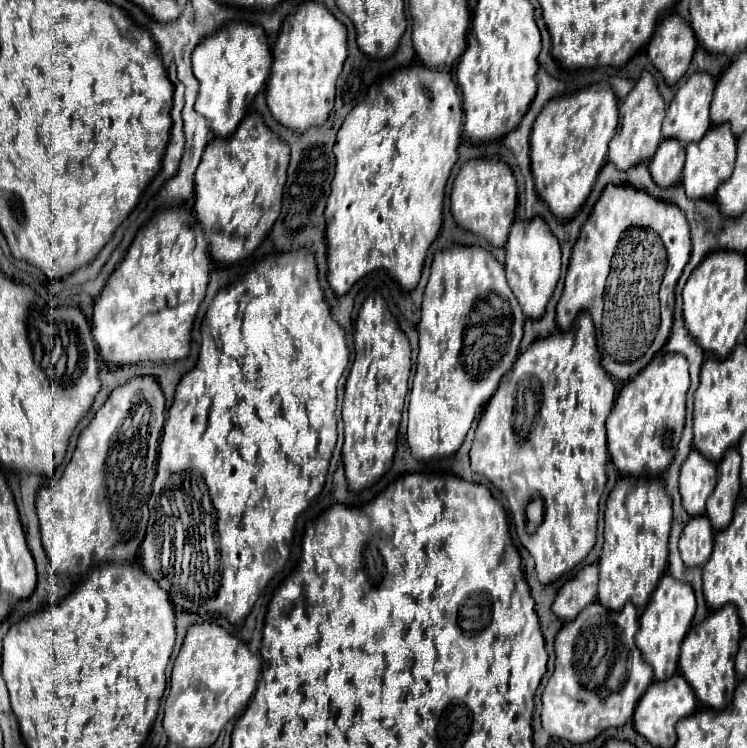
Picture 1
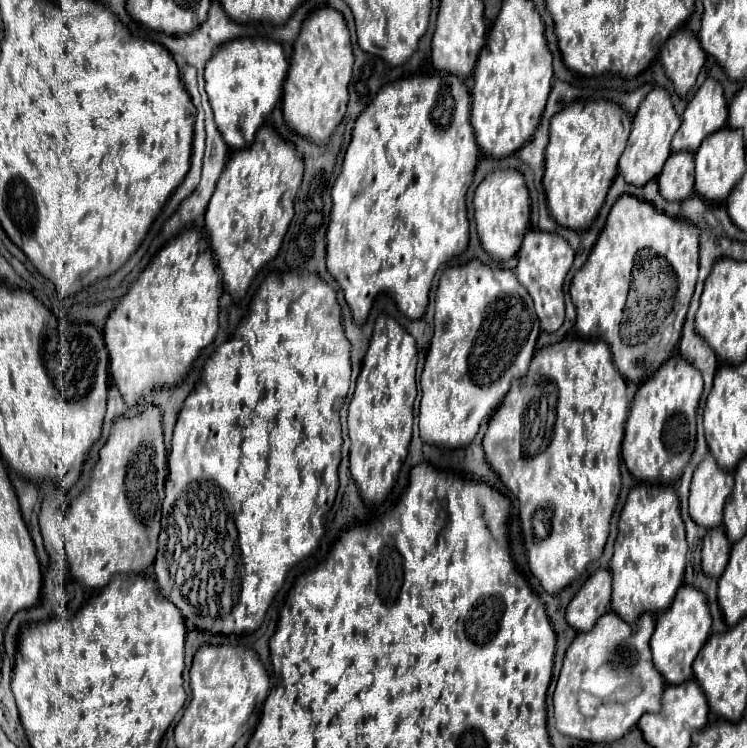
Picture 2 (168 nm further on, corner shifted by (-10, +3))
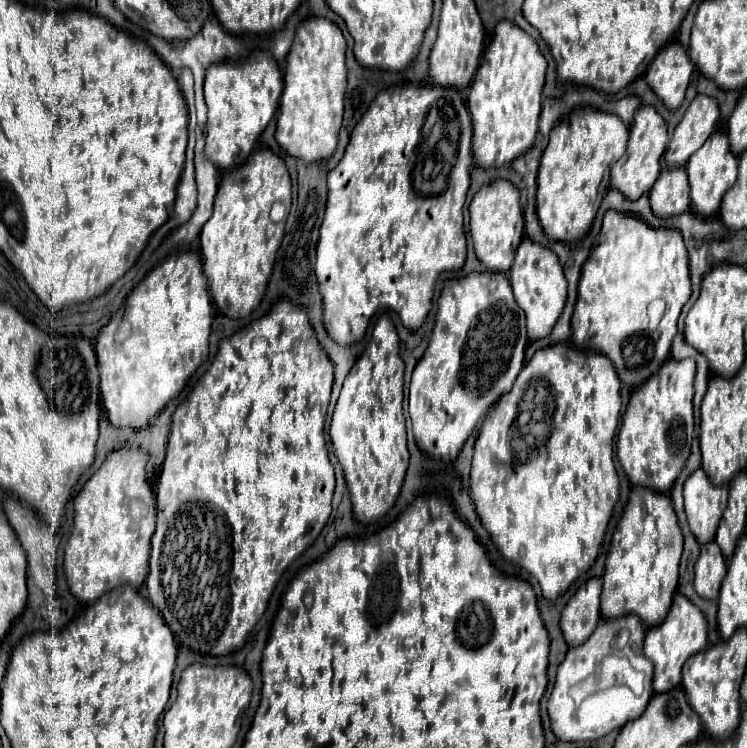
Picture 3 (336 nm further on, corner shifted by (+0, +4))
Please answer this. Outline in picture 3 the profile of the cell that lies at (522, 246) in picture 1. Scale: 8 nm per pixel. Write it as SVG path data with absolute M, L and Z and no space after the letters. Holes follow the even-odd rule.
M524 238L516 250L516 258L508 272L508 278L510 278L510 284L512 284L518 304L526 312L530 342L544 338L548 332L552 332L552 326L560 318L560 314L564 310L564 302L566 302L566 286L568 284L566 284L564 270L560 266L558 256L548 246L542 246L542 244L532 242L530 238Z

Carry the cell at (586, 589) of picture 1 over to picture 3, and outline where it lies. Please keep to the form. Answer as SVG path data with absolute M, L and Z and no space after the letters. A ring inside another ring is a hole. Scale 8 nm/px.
M590 578L574 592L574 596L564 606L560 628L568 646L582 644L594 632L600 620L600 592L602 580Z

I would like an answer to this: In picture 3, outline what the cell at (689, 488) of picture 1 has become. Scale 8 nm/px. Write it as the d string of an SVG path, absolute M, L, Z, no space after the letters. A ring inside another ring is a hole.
M698 468L684 484L684 506L692 534L700 544L714 538L722 512L726 510L728 488L714 486L710 478Z

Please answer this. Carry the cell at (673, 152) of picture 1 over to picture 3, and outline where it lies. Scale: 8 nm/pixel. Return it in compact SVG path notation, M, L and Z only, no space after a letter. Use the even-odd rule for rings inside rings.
M664 168L660 172L660 178L654 182L652 190L648 192L650 206L654 214L660 214L660 218L682 214L690 208L690 188L686 170L668 170Z

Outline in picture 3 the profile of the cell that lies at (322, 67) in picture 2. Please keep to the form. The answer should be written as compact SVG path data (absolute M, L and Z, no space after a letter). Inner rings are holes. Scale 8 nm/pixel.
M328 18L304 20L296 34L286 58L284 92L280 98L276 140L294 158L316 162L334 154L338 144L338 130L344 114L346 92L346 40L340 28Z

